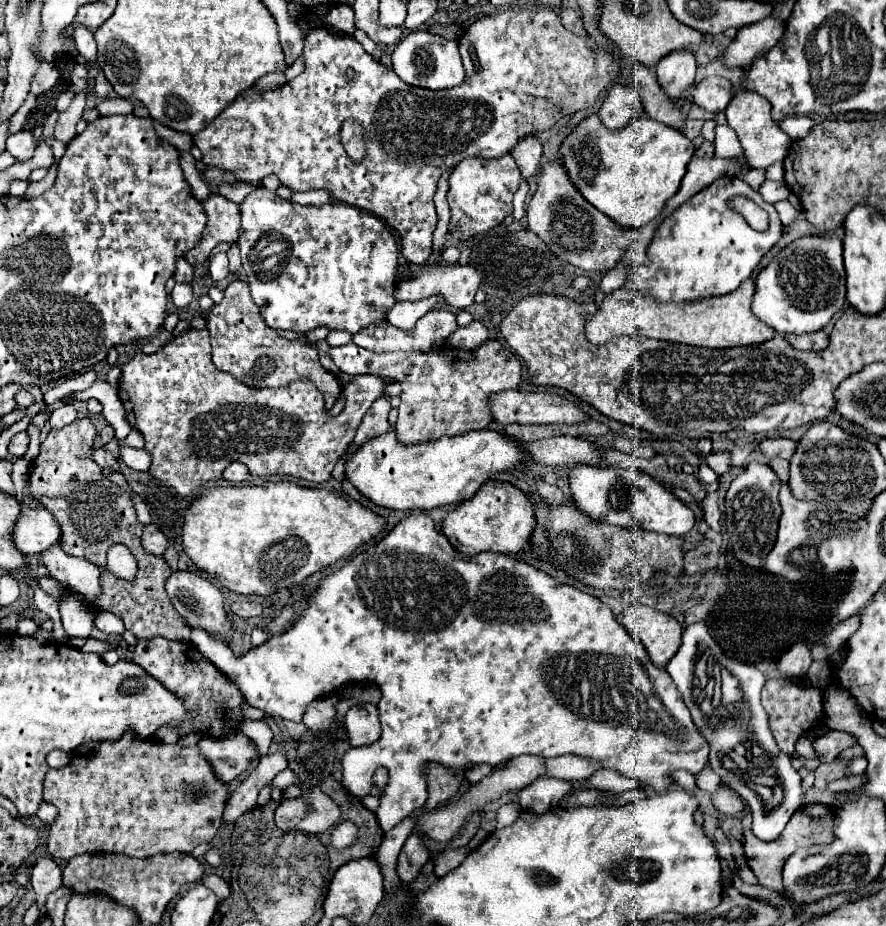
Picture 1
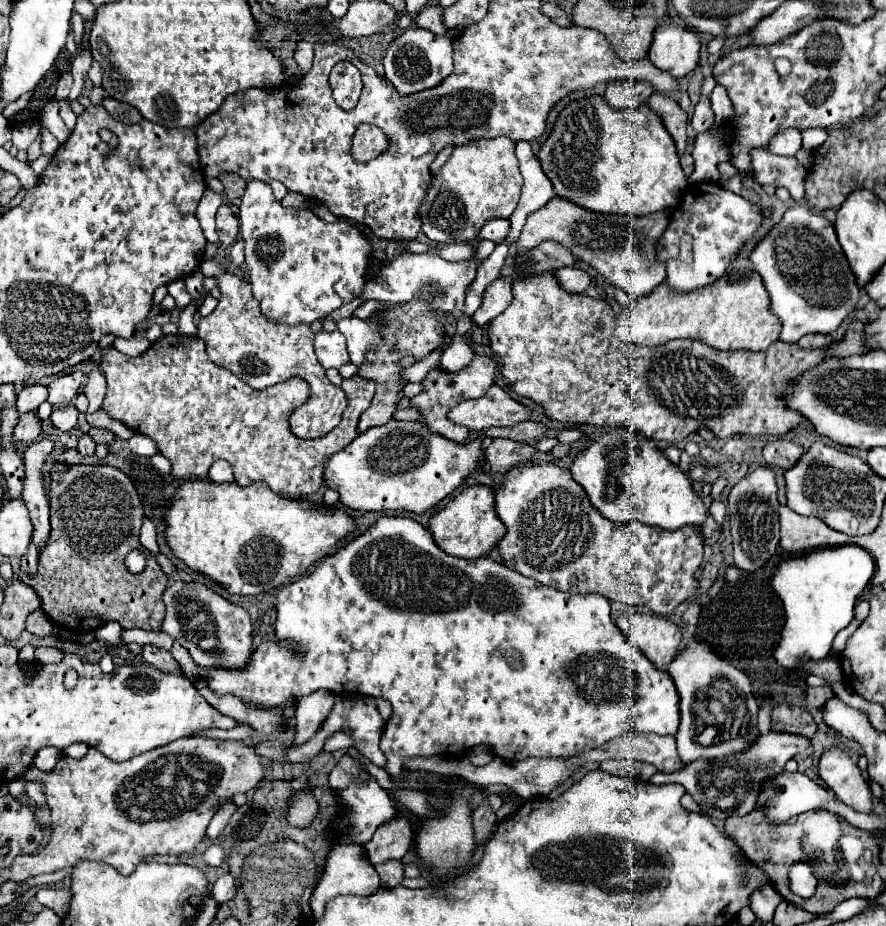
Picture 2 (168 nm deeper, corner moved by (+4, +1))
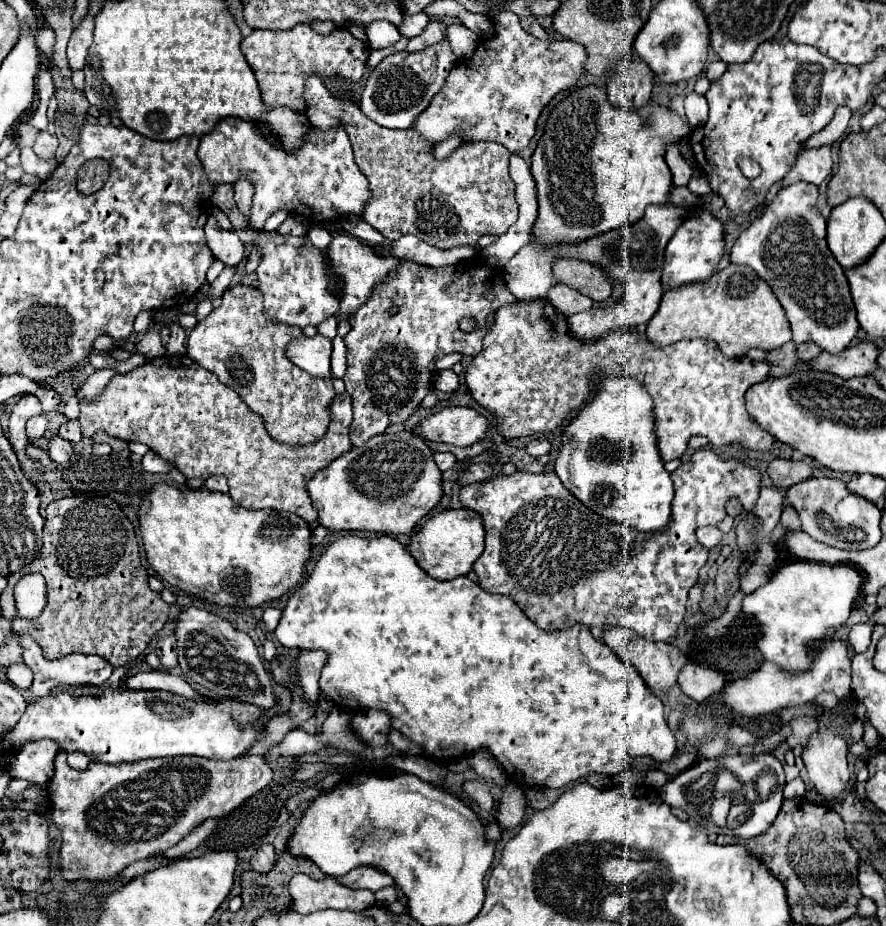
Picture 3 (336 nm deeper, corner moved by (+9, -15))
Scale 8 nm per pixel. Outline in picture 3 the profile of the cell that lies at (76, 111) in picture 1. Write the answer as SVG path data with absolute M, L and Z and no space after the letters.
M87 14L83 16L83 20L79 22L79 26L75 28L69 46L67 46L67 58L71 62L73 70L81 70L85 64L85 56L87 56L87 48L93 42L93 16Z

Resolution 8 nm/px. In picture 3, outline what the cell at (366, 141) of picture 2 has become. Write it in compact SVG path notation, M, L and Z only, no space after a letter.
M311 76L305 84L305 98L307 98L307 118L311 126L319 130L329 130L343 126L351 146L353 156L369 182L371 200L363 210L363 220L379 230L387 240L397 240L405 234L413 234L423 242L437 246L437 248L453 248L457 244L477 244L477 240L485 234L501 236L507 232L509 226L517 220L517 202L515 202L515 184L509 178L509 152L501 144L495 142L463 142L457 150L453 150L445 160L437 160L433 154L433 144L423 140L413 128L409 130L389 130L373 120L369 120L353 102L337 100L329 94L325 84Z

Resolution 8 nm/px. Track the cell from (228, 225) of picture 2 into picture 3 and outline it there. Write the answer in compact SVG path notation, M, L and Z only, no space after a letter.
M209 216L207 224L205 224L205 236L207 236L207 244L213 252L213 256L217 256L217 260L221 260L223 264L237 266L243 260L245 246L239 240L239 236L235 232L227 232L227 230L219 228L219 224L213 216Z

